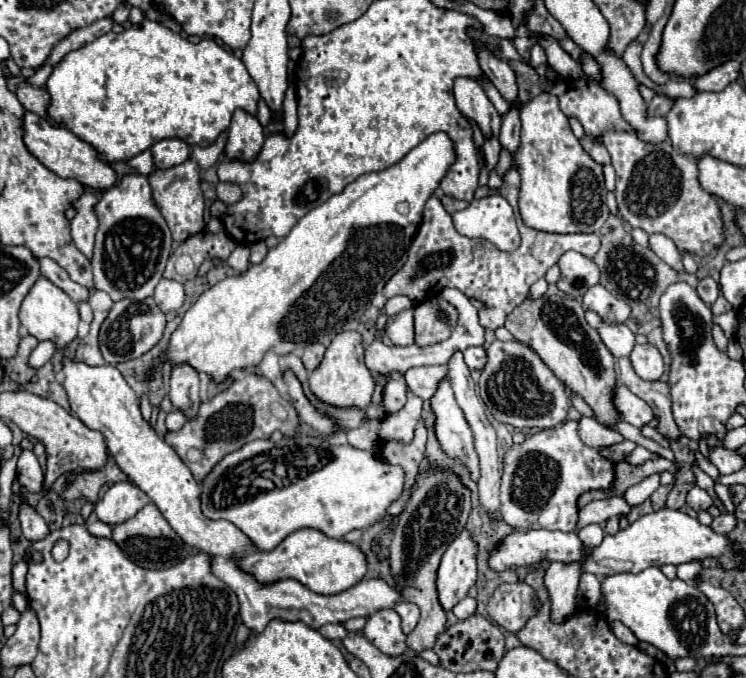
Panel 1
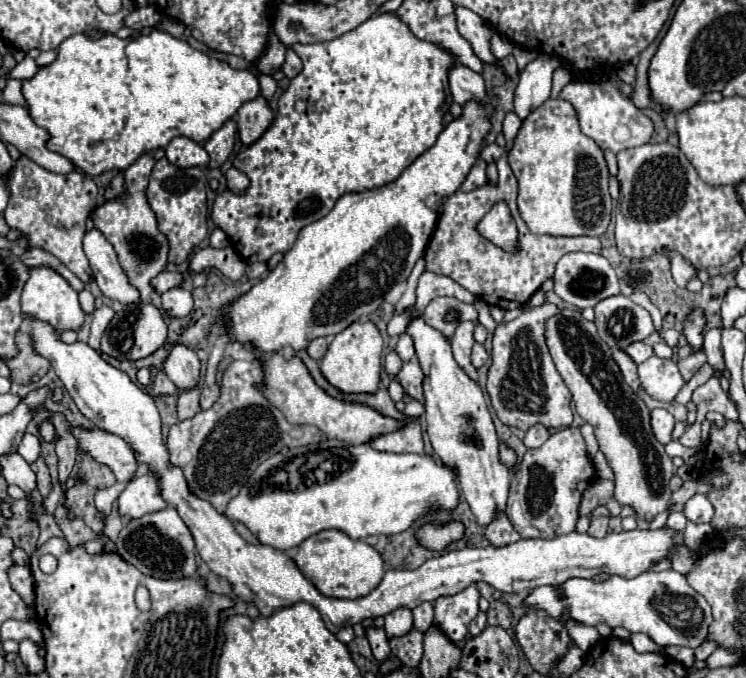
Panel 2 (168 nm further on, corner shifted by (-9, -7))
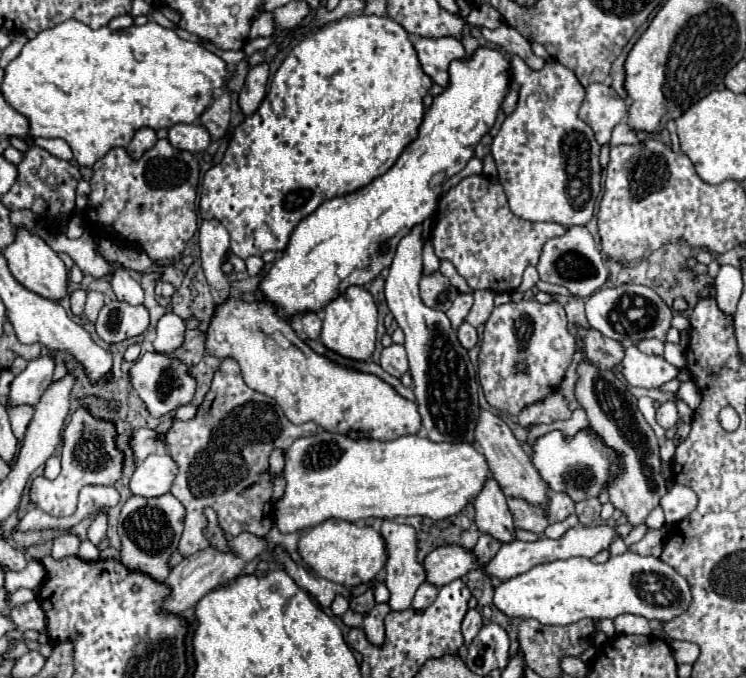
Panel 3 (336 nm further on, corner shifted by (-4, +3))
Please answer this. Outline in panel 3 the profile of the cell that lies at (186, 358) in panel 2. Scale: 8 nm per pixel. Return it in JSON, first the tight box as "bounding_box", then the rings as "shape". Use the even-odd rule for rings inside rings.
{"bounding_box":[153,312,185,354],"shape":[[[167,312],[157,324],[157,338],[153,342],[155,350],[161,354],[173,354],[177,348],[183,346],[183,340],[185,340],[185,322],[173,312]]]}

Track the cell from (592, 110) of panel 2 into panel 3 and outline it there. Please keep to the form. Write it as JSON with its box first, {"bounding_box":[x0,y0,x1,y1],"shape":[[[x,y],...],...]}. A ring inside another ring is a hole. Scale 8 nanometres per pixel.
{"bounding_box":[579,84,623,146],"shape":[[[589,84],[585,88],[585,100],[581,104],[579,118],[593,128],[601,146],[609,144],[613,128],[623,120],[623,100],[611,86]]]}

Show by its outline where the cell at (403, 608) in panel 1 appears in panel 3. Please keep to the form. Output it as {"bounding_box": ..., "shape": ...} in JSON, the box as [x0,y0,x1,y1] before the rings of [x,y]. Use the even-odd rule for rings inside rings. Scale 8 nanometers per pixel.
{"bounding_box":[413,584,437,610],"shape":[[[421,584],[419,588],[417,588],[417,592],[415,592],[415,598],[413,598],[413,608],[415,610],[425,610],[425,608],[429,608],[431,604],[433,604],[433,600],[435,600],[435,596],[437,596],[437,588],[435,586],[431,586],[431,584]]]}

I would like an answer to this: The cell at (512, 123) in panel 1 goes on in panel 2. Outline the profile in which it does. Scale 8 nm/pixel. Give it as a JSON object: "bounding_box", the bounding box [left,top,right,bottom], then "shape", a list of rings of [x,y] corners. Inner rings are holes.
{"bounding_box":[514,56,560,118],"shape":[[[536,56],[520,74],[520,82],[514,90],[514,112],[526,118],[534,108],[550,98],[552,72],[560,66],[554,56]]]}

